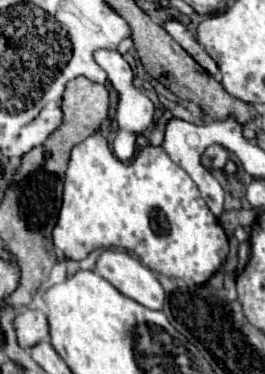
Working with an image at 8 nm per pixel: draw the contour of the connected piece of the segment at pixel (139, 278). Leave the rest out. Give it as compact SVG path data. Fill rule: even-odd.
M106 249L96 263L96 273L110 281L122 295L138 301L140 305L148 309L162 309L164 289L156 275L126 251Z

